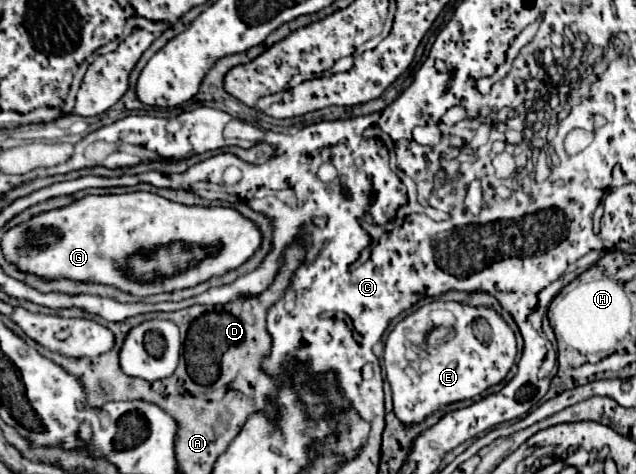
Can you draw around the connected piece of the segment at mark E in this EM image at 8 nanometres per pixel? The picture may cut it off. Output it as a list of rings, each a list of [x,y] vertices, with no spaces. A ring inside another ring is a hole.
[[[437,300],[431,304],[425,304],[417,312],[409,314],[405,320],[401,320],[393,328],[393,332],[389,334],[387,344],[385,344],[383,364],[385,364],[385,374],[387,374],[387,380],[391,386],[391,394],[393,394],[393,412],[401,424],[409,426],[415,422],[423,422],[427,416],[431,416],[433,412],[437,412],[443,406],[479,396],[485,390],[489,390],[505,380],[505,376],[509,374],[509,370],[515,362],[515,354],[517,354],[515,334],[495,310],[485,308],[485,306],[473,308],[473,306],[465,306],[459,302],[437,302]],[[437,308],[445,308],[455,314],[455,318],[457,318],[455,330],[459,330],[459,332],[455,334],[453,342],[445,344],[445,352],[427,356],[427,368],[419,368],[407,358],[407,350],[413,344],[417,344],[417,340],[421,340],[421,334],[427,336],[433,330],[433,322],[431,322],[429,314]],[[479,318],[487,320],[487,324],[489,324],[489,330],[493,336],[489,344],[481,344],[473,332],[473,326]]]

